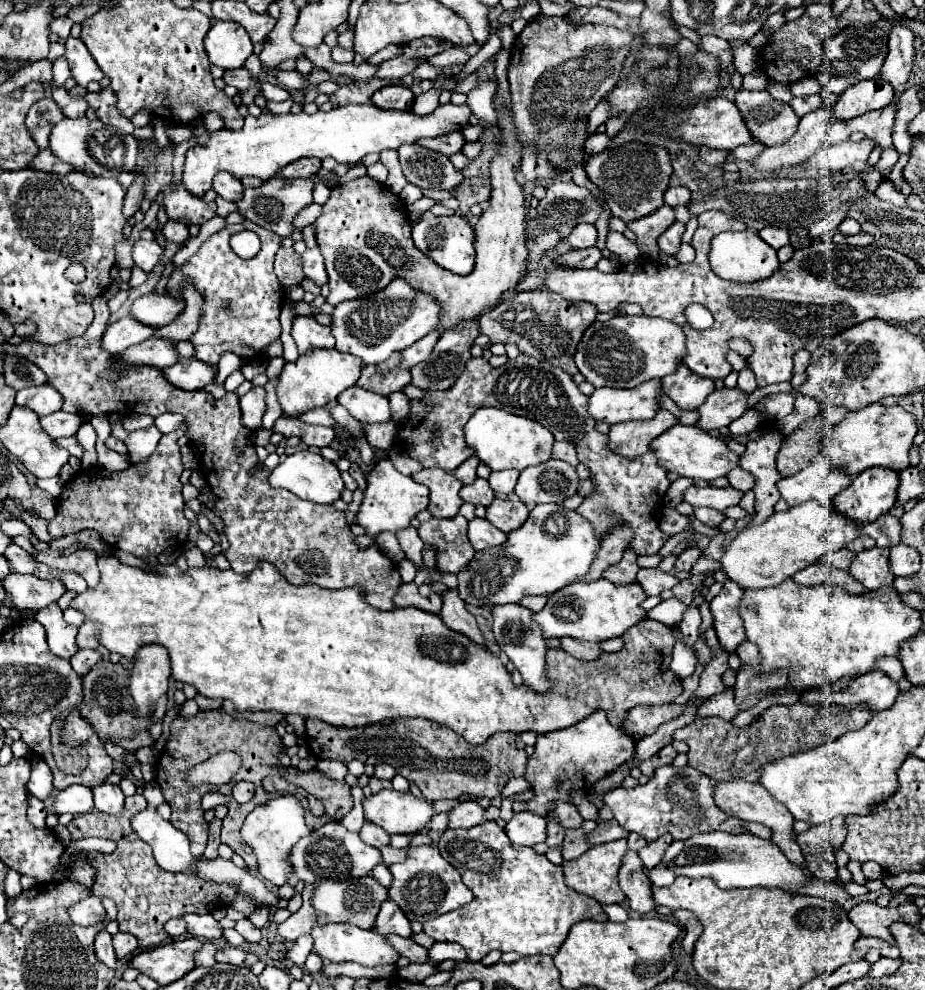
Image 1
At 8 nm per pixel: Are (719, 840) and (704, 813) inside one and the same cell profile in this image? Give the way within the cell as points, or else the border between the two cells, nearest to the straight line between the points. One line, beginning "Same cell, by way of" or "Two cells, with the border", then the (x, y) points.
Two cells, with the border (674, 840), (685, 840), (686, 838), (691, 838), (694, 834), (711, 832), (714, 830), (721, 830), (734, 834), (744, 833), (746, 831)

